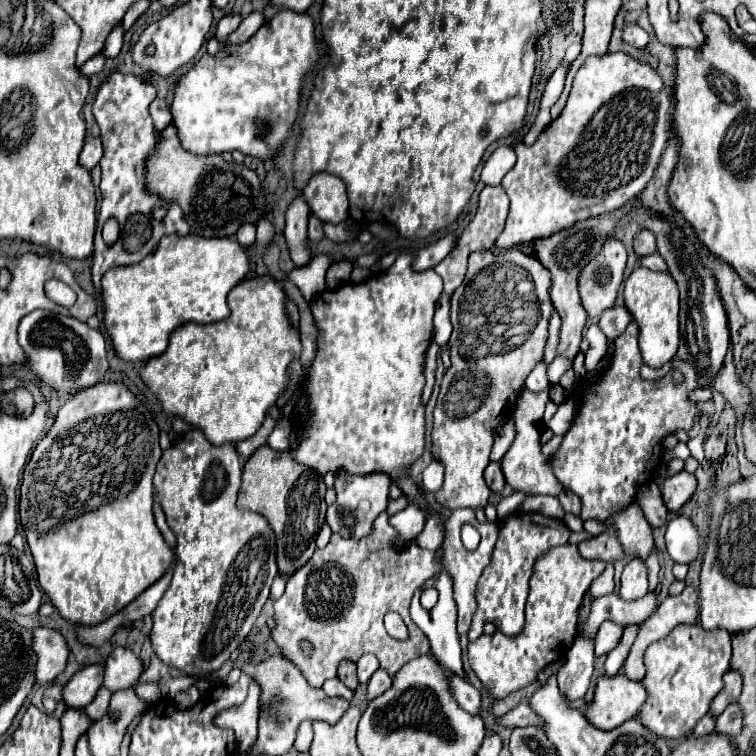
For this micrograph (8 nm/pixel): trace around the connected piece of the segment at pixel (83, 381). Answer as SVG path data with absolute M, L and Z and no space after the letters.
M32 311L20 321L18 339L28 353L28 367L52 389L78 391L92 387L102 381L108 371L108 351L102 333L74 317L64 317L52 311Z

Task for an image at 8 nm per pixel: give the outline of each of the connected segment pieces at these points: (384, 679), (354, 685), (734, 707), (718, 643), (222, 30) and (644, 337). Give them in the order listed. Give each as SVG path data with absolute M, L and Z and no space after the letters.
M378 669L370 681L368 681L368 701L376 695L382 695L384 691L388 691L392 687L392 677L384 671L384 669Z
M344 661L344 665L340 665L338 669L338 679L352 691L358 689L358 679L356 679L356 665L350 661Z
M738 703L728 705L724 713L716 717L716 731L730 737L736 737L742 731L742 709Z
M678 625L666 639L648 645L644 653L644 665L646 677L642 685L648 691L648 701L644 703L644 709L638 717L640 723L654 735L664 739L686 737L694 731L696 723L710 711L712 699L722 689L722 675L730 669L730 633L724 633L724 629L704 631L700 625Z
M226 15L218 21L218 27L216 27L216 35L228 35L232 33L238 25L240 25L242 17L240 15Z
M636 267L624 283L624 301L626 309L632 313L634 321L640 327L640 351L642 359L650 367L662 367L678 351L678 285L670 273L650 271Z

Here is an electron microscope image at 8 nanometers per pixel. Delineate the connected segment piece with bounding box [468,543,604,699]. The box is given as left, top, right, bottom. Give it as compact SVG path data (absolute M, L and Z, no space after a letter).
M566 543L562 547L552 547L540 555L534 563L530 577L530 593L526 601L526 623L518 635L480 635L468 645L470 667L476 669L482 685L492 693L492 697L502 699L512 691L528 687L534 683L536 673L560 659L571 647L577 631L577 613L584 593L590 589L592 581L600 577L604 561L588 561L580 557L578 547Z

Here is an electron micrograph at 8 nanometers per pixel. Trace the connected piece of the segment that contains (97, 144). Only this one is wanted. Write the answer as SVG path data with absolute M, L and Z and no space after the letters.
M86 137L84 149L80 153L80 165L90 171L102 159L102 155L104 155L102 139L100 137Z

